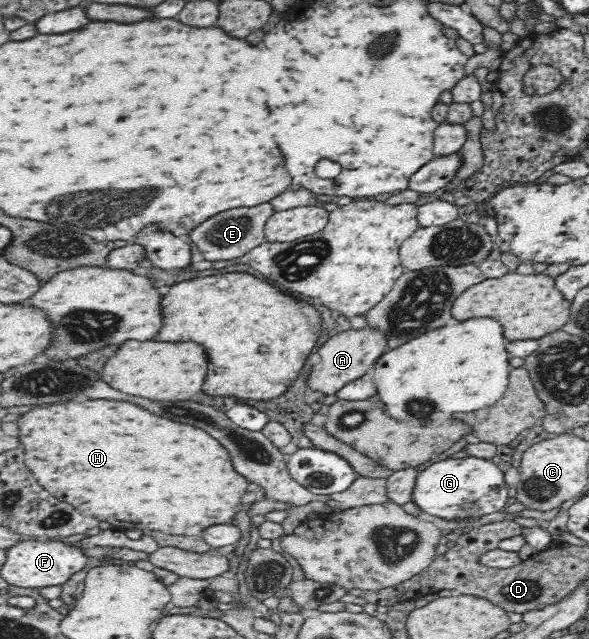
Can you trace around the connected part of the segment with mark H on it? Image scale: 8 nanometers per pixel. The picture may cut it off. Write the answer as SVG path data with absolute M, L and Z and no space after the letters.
M96 399L86 401L86 407L82 401L34 407L30 411L26 410L24 415L19 415L17 426L20 432L18 442L24 450L24 465L36 481L52 497L63 499L75 509L85 510L99 522L111 522L110 517L114 517L121 523L135 523L145 531L198 536L208 525L227 524L237 515L240 497L248 485L232 469L228 451L208 433L196 427L174 423L170 419L162 419L128 401Z

